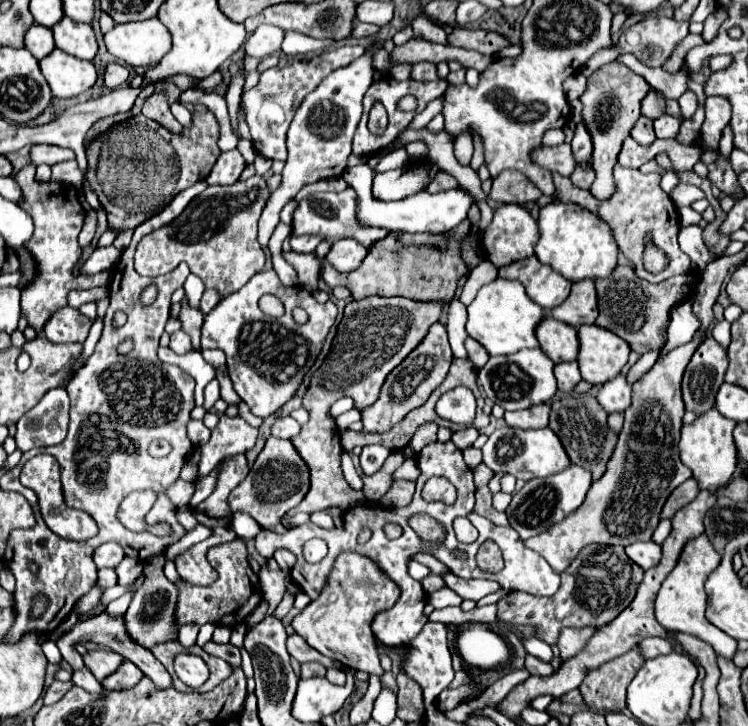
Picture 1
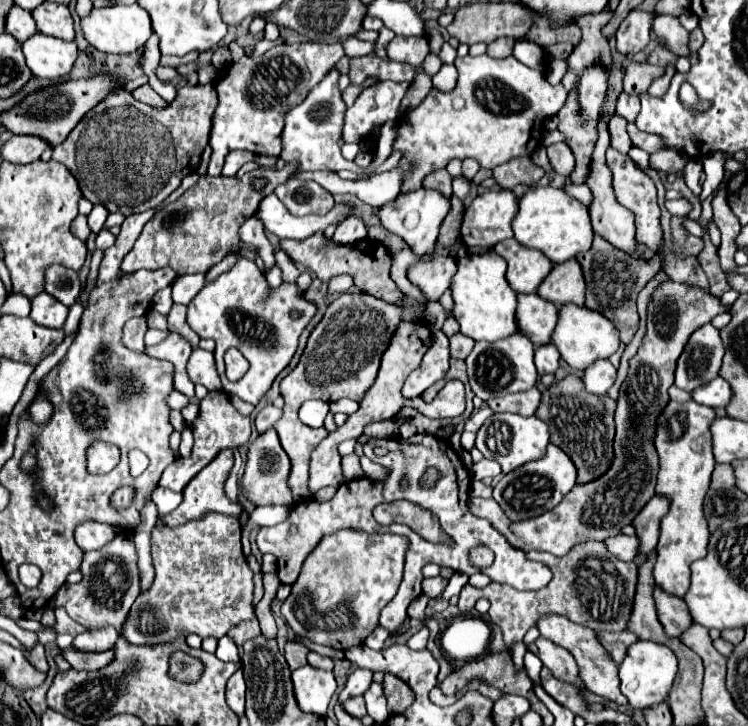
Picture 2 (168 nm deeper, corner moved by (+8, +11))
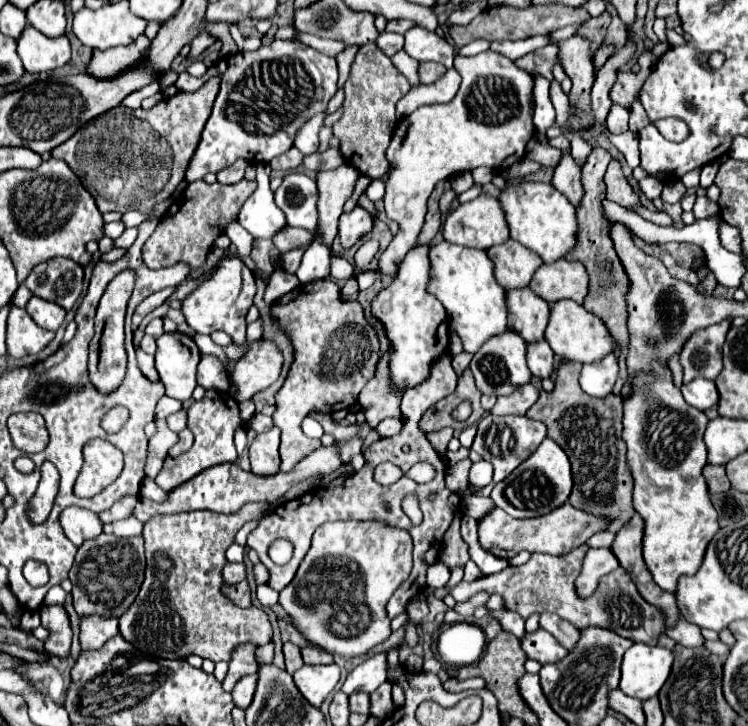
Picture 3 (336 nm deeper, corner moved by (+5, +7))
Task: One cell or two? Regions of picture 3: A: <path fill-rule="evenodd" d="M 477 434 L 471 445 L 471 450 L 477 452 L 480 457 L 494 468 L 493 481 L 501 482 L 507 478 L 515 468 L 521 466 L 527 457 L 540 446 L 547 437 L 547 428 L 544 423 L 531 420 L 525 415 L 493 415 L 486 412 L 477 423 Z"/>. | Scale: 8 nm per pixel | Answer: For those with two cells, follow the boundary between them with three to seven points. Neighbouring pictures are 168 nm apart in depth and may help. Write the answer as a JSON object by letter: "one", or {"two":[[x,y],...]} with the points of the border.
{"A":"one"}

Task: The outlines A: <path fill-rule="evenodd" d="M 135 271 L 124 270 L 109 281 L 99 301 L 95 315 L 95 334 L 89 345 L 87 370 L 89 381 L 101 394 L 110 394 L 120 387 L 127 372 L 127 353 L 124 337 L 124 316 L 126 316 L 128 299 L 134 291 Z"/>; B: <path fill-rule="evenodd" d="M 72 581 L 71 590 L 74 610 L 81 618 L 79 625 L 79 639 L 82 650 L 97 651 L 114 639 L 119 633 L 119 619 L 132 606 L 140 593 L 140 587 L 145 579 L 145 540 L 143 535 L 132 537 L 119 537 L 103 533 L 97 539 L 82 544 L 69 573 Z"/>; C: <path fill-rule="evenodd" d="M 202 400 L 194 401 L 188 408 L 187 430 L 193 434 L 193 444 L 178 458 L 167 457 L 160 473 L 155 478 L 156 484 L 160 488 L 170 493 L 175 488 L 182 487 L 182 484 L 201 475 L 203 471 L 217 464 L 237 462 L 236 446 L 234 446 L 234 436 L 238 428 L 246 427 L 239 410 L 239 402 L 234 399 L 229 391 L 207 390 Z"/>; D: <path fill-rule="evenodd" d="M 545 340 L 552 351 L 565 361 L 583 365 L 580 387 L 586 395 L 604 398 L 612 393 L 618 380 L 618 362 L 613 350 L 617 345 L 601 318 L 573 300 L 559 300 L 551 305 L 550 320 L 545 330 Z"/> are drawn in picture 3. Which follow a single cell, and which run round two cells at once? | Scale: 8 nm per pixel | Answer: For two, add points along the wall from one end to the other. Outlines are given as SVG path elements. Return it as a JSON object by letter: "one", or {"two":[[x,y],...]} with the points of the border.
{"A":"one","B":{"two":[[81,618],[95,614],[101,617],[115,617],[118,619]]},"C":"one","D":{"two":[[612,353],[607,353],[592,363],[582,364]]}}

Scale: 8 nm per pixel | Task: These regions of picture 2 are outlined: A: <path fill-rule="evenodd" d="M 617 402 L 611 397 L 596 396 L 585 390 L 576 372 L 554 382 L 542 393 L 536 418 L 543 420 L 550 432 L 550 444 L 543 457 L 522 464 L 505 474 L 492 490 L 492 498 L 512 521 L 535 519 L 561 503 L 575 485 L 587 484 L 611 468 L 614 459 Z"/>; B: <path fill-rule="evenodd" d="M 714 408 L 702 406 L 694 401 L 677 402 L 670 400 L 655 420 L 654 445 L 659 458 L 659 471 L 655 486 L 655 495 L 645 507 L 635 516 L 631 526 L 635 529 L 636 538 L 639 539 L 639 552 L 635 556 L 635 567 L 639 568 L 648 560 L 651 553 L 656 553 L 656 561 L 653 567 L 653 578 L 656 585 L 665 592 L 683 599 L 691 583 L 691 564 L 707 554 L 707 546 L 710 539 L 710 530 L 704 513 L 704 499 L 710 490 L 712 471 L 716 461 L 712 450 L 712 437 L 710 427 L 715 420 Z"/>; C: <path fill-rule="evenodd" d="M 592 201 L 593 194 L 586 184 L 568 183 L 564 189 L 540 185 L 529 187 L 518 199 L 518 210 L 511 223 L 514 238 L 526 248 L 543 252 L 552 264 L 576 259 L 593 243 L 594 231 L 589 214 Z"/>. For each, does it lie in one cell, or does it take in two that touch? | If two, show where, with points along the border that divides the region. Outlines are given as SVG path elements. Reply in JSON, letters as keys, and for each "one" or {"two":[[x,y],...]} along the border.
{"A":{"two":[[550,444],[556,445],[574,465],[576,469],[576,484]]},"B":{"two":[[655,495],[662,495],[668,501],[668,509],[658,521],[658,537],[655,551]]},"C":{"two":[[563,191],[580,201],[588,209]]}}

